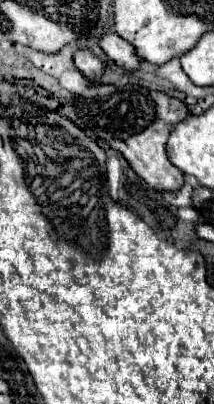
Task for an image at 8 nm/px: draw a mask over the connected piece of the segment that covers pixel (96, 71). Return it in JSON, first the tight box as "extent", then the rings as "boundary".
{"extent":[74,50,106,82],"boundary":[[[78,50],[74,62],[76,62],[78,70],[92,82],[98,80],[106,72],[106,64],[98,56],[94,56],[90,50]]]}

